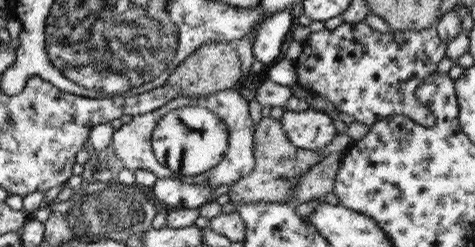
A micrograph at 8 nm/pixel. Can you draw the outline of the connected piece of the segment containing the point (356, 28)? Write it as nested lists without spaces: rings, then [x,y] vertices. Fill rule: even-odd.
[[[363,21],[350,24],[342,22],[333,30],[324,28],[311,32],[302,41],[302,52],[293,63],[298,84],[317,92],[321,98],[332,102],[336,111],[352,116],[355,122],[370,128],[378,120],[392,115],[402,115],[416,122],[420,127],[431,128],[435,124],[435,117],[428,108],[418,103],[415,92],[424,77],[435,70],[436,64],[444,57],[444,52],[446,52],[446,43],[438,37],[435,26],[418,32],[404,30],[401,34],[397,34],[376,32]]]

